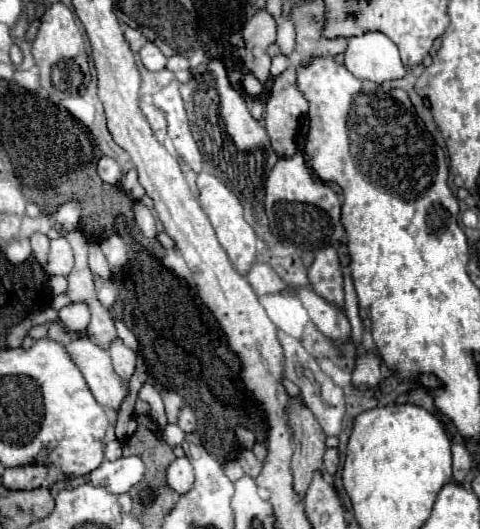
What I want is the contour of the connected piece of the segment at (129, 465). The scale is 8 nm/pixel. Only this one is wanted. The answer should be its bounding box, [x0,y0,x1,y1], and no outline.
[90,457,144,493]

